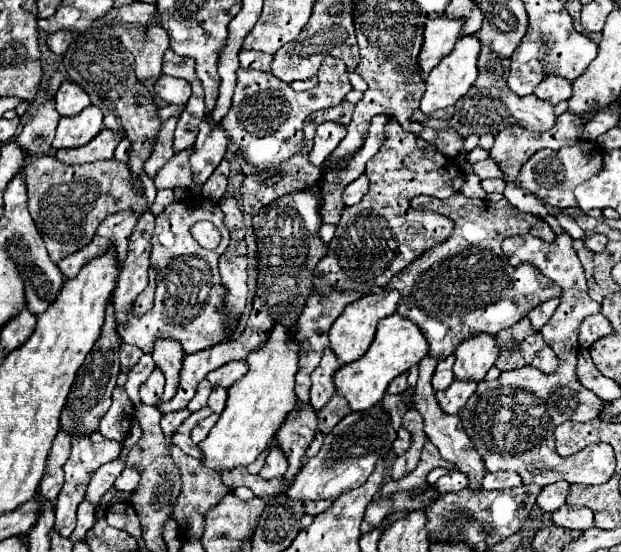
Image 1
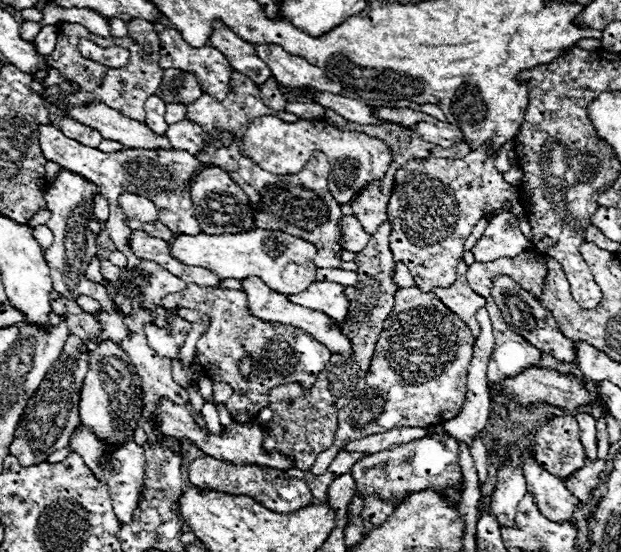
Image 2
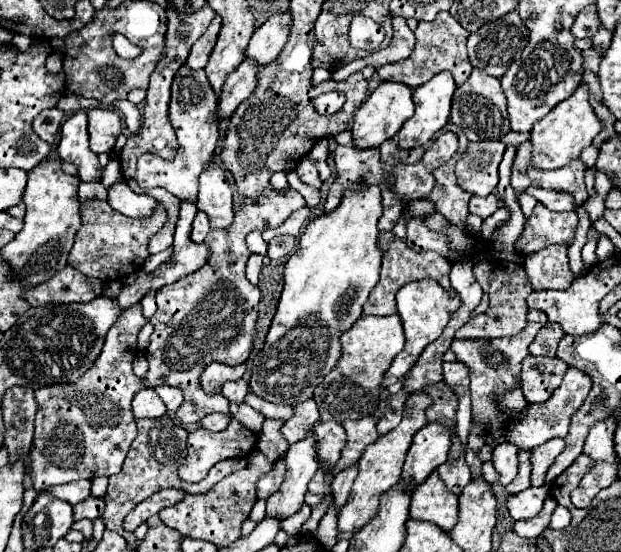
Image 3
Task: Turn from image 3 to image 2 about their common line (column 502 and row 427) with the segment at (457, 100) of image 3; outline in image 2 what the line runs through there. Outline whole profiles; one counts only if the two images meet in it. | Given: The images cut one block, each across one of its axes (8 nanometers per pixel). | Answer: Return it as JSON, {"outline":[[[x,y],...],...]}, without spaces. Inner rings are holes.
{"outline":[[[98,344],[88,354],[88,372],[80,390],[80,422],[90,426],[100,438],[108,438],[114,444],[132,438],[138,420],[142,418],[142,388],[140,376],[130,364],[130,358],[114,344]]]}

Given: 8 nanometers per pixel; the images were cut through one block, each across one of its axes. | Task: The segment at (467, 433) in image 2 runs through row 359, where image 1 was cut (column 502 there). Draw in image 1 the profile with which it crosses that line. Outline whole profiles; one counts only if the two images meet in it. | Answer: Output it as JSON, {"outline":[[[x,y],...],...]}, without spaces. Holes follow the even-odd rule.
{"outline":[[[494,472],[494,474],[486,474],[482,478],[482,490],[504,490],[504,488],[514,488],[514,486],[522,486],[522,480],[516,472]]]}

